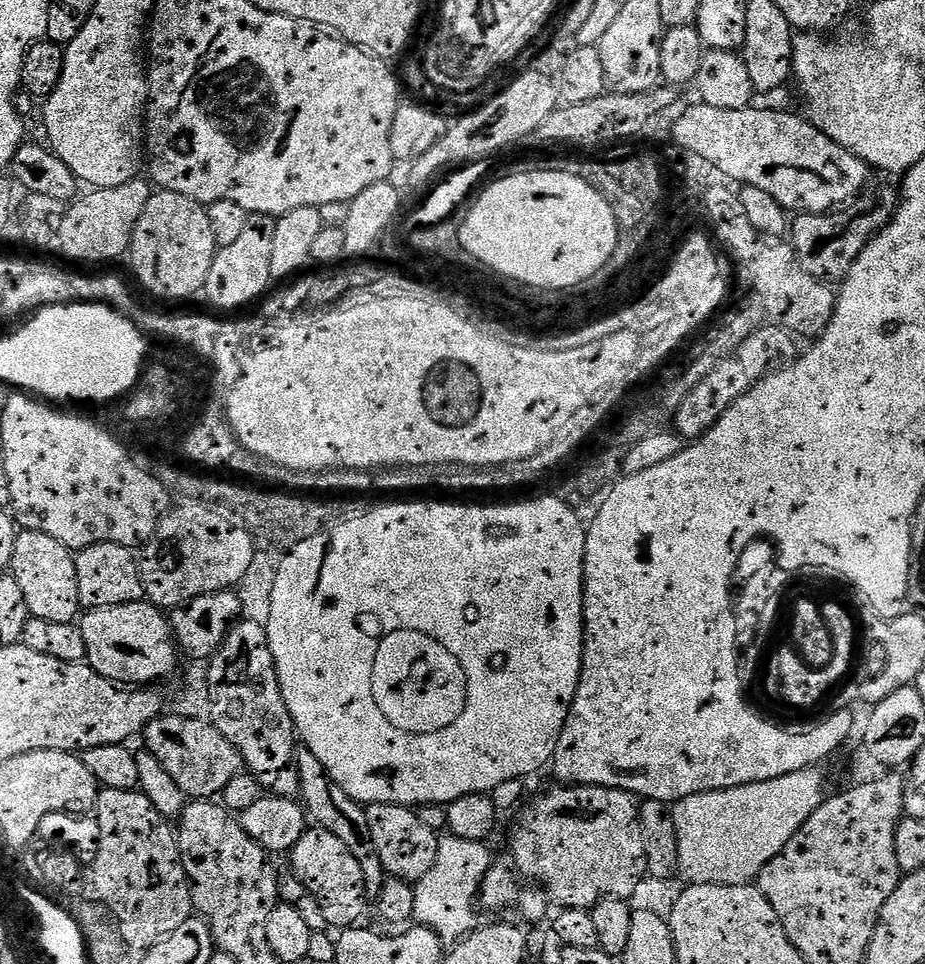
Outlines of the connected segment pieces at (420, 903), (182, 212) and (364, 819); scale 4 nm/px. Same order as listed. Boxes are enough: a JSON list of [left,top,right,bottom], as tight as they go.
[[414,834,494,942],[130,190,217,300],[296,750,386,893]]

